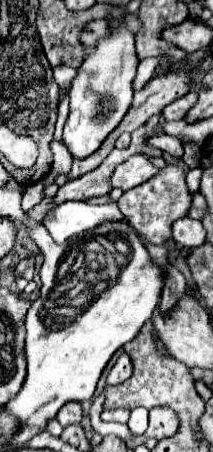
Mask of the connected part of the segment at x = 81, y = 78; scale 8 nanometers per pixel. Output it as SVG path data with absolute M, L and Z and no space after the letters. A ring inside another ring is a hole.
M123 24L103 36L87 54L69 88L69 116L63 130L65 144L73 158L91 156L103 144L107 134L111 134L115 126L119 126L123 114L127 114L127 110L131 108L137 64L139 58L135 52L135 34Z

